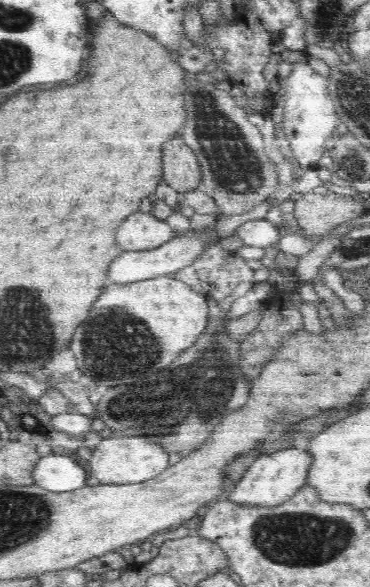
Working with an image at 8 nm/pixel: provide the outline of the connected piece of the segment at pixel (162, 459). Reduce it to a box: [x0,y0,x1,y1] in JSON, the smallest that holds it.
[88,433,169,484]

